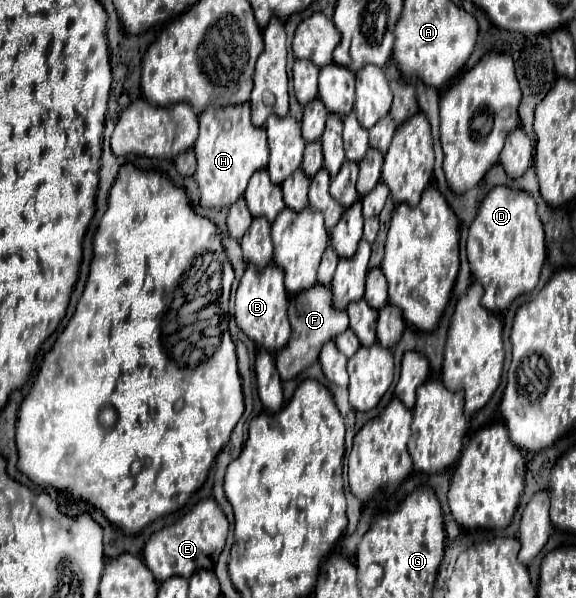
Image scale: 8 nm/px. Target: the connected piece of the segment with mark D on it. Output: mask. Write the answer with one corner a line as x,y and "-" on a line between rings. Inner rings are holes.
494,187
482,201
478,215
470,225
466,251
474,281
478,281
486,291
482,305
490,313
502,315
518,295
536,287
546,259
544,227
538,221
534,199
522,191

